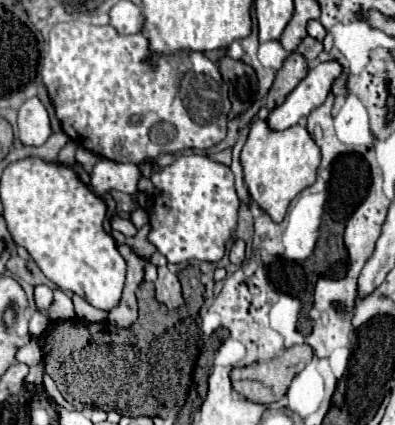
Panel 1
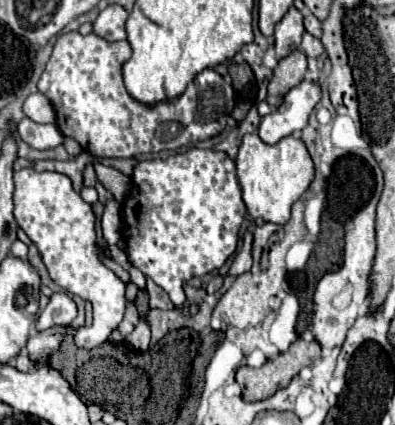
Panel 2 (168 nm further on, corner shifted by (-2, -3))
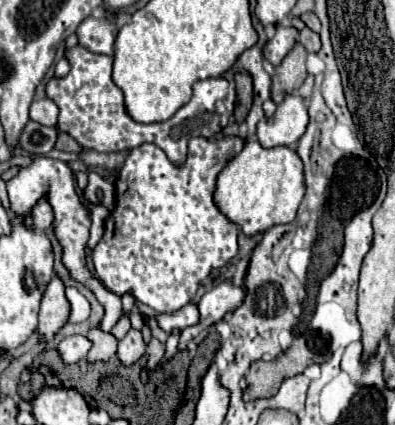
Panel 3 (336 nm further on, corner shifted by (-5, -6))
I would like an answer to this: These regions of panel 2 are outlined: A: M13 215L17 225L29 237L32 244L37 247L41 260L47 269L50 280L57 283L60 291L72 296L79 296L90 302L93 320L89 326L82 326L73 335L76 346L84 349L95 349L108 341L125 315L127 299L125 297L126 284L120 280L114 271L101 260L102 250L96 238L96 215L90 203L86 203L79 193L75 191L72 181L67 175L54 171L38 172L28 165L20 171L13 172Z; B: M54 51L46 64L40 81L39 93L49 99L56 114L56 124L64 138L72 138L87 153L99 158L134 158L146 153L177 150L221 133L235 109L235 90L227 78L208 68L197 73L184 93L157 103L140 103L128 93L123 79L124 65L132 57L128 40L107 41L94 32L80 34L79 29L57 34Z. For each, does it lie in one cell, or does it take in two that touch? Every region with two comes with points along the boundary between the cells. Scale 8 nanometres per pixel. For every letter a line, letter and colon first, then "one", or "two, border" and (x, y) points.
A: one
B: one

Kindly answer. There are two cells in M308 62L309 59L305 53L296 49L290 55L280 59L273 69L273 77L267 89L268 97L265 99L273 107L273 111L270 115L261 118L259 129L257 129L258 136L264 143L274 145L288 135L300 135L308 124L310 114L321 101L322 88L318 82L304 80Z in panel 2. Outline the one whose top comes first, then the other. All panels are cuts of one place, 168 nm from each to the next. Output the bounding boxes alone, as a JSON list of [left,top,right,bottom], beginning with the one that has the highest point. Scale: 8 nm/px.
[[265,49,308,108],[258,80,322,145]]

